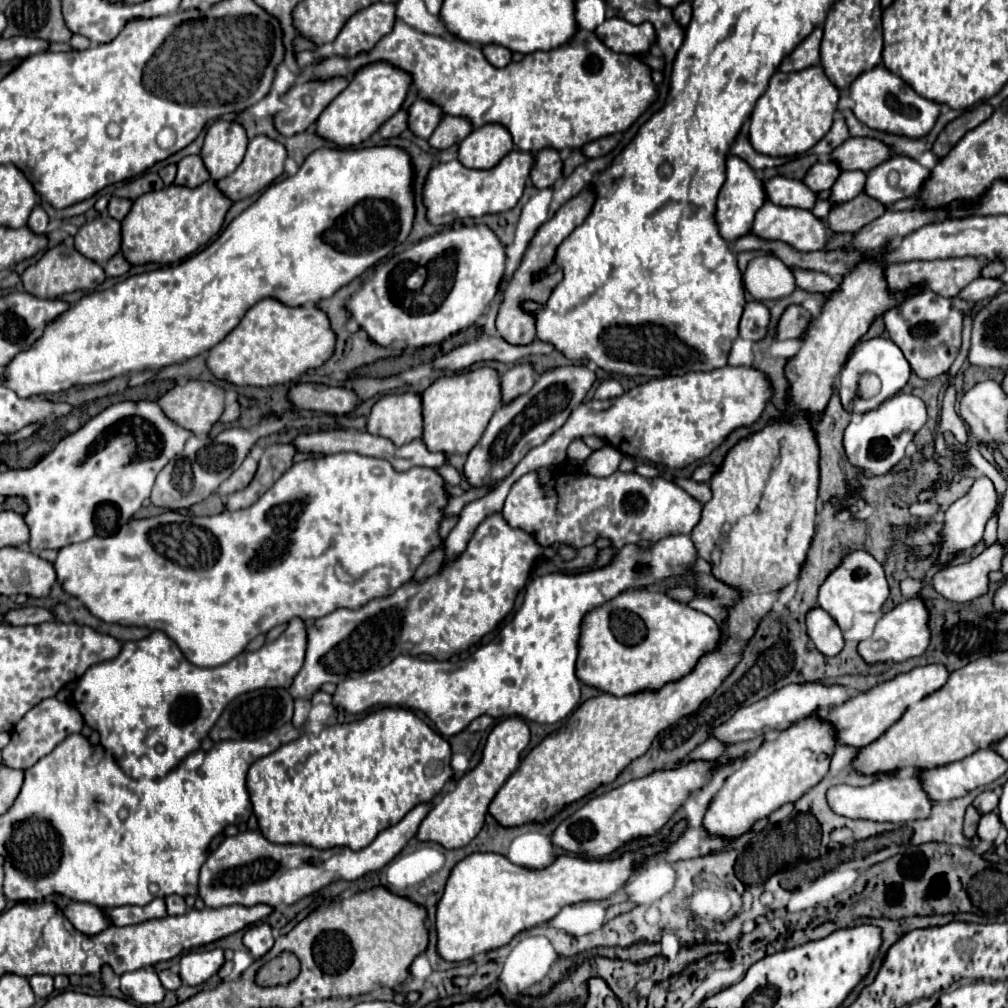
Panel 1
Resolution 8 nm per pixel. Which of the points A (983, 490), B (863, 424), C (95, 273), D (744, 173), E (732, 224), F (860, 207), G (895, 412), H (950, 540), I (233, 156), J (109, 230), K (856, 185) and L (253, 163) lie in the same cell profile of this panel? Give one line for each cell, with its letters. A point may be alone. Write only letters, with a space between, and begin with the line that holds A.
A H
B G
C
D E
F
I
J
K
L

